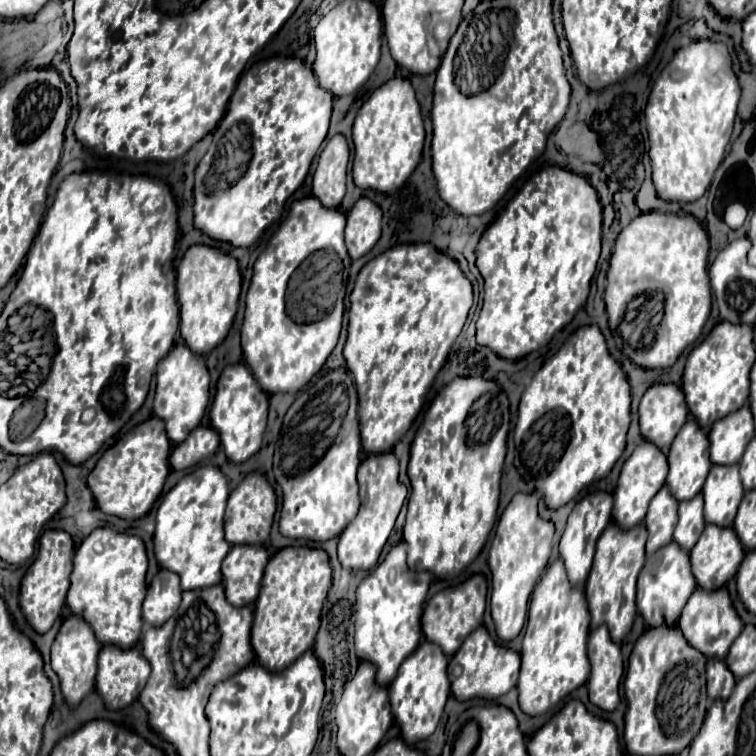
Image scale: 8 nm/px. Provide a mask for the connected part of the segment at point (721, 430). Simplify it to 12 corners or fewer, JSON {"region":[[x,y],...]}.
{"region":[[749,406],[717,420],[711,462],[739,464],[755,436]]}

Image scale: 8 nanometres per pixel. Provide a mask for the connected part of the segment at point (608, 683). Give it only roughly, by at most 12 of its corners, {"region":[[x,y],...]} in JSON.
{"region":[[605,626],[591,632],[589,700],[613,712],[623,676],[621,648]]}

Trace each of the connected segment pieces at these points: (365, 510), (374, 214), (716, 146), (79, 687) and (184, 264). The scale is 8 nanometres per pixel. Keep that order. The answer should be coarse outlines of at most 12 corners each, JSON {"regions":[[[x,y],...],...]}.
{"regions":[[[399,460],[359,466],[361,508],[339,536],[339,562],[375,568],[407,498]],[[361,198],[347,214],[351,260],[381,238],[381,210]],[[723,44],[677,50],[647,108],[657,196],[695,202],[739,84]],[[65,618],[51,668],[69,708],[95,688],[101,644],[91,626]],[[191,246],[177,266],[179,330],[205,356],[237,314],[237,260]]]}

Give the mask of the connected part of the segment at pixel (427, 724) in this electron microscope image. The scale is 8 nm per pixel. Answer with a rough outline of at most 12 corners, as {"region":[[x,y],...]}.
{"region":[[423,642],[389,686],[405,744],[429,738],[449,698],[447,656]]}

